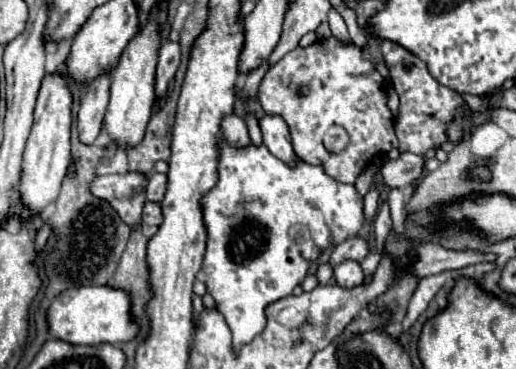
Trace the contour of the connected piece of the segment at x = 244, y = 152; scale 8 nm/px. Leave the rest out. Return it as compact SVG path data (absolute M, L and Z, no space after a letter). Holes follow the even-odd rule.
M226 140L220 142L218 158L218 184L202 198L204 222L208 230L208 244L204 254L204 264L212 268L212 274L206 280L208 294L212 294L218 312L226 318L226 324L232 332L232 350L240 352L242 346L250 344L266 328L266 306L278 302L292 294L292 290L304 280L310 264L328 248L344 242L350 236L356 236L364 224L362 214L362 196L354 190L352 184L342 184L330 178L320 166L298 162L294 168L284 164L280 158L270 154L266 146L248 146L232 148ZM242 224L250 224L264 232L264 242L256 244L258 252L254 254L254 244L250 252L240 252L236 248L236 232Z

